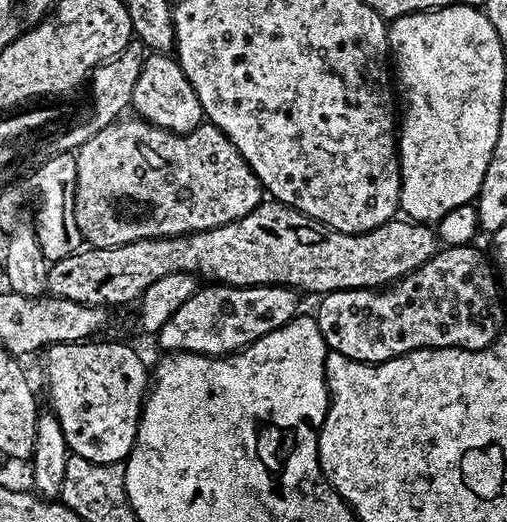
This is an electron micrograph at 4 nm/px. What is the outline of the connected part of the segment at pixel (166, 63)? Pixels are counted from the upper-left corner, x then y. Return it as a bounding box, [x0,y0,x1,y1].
[132,53,205,135]

